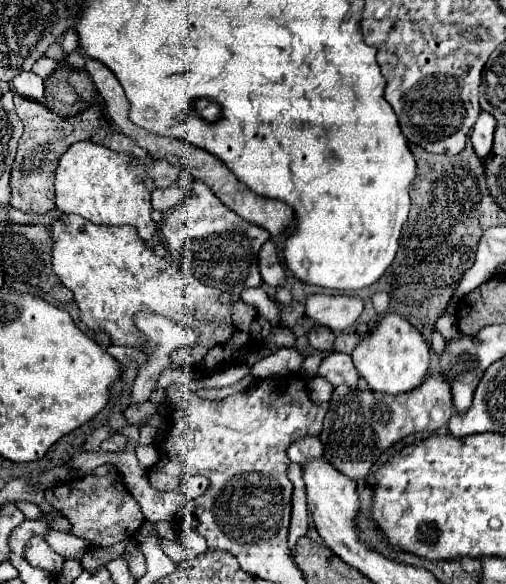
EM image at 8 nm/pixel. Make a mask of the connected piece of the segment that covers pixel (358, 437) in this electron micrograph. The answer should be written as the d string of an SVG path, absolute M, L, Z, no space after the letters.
M436 373L426 377L426 381L402 395L384 395L384 393L376 393L376 391L362 391L362 389L350 389L350 387L336 387L330 399L330 421L326 421L326 433L320 433L320 441L324 445L324 459L338 469L342 475L358 481L364 479L368 475L368 471L372 469L372 465L376 463L376 459L390 449L396 441L400 441L406 435L412 433L420 433L420 431L428 431L434 433L440 427L444 427L450 417L452 417L452 393L448 383L444 383L444 379Z

